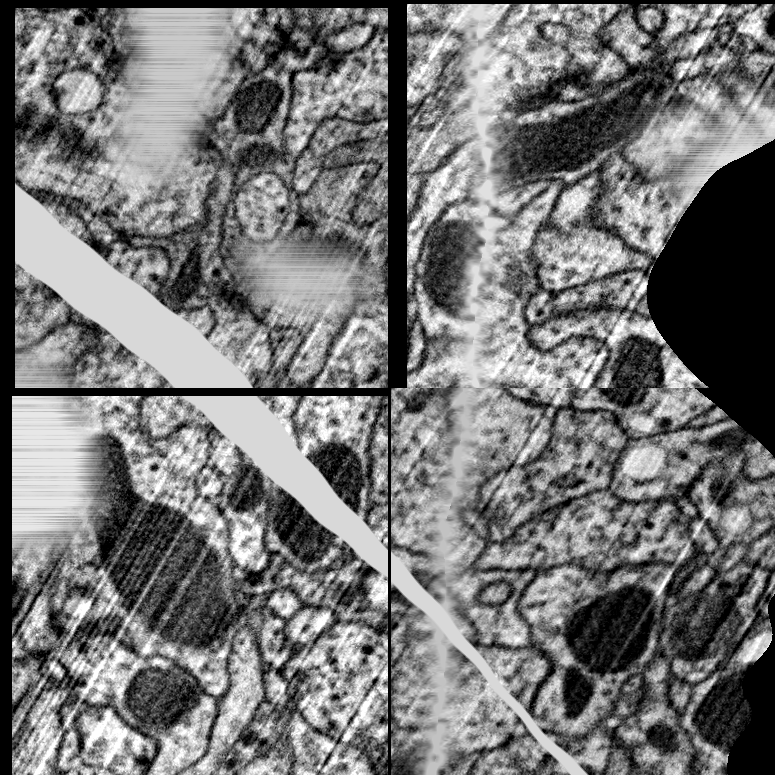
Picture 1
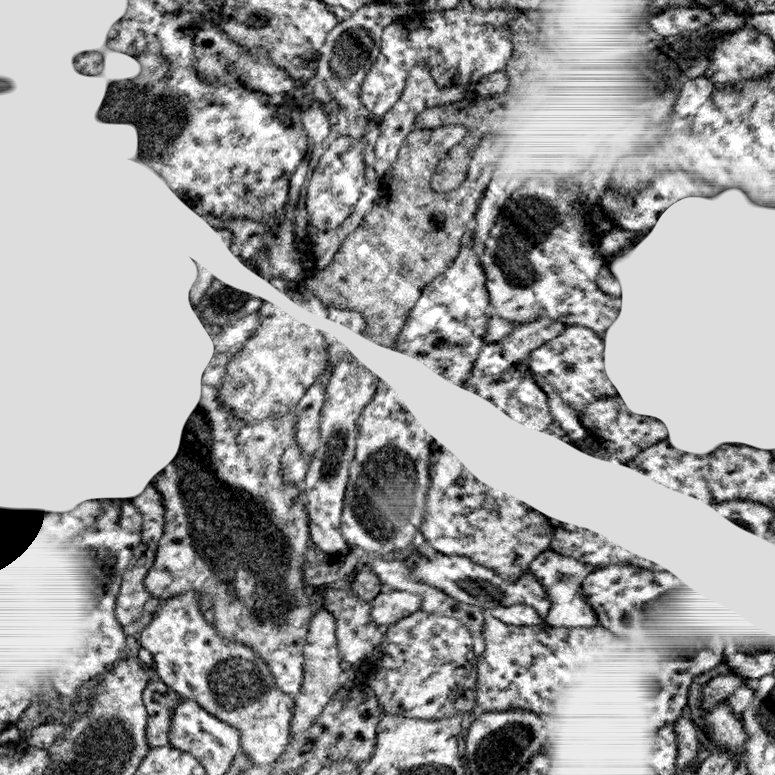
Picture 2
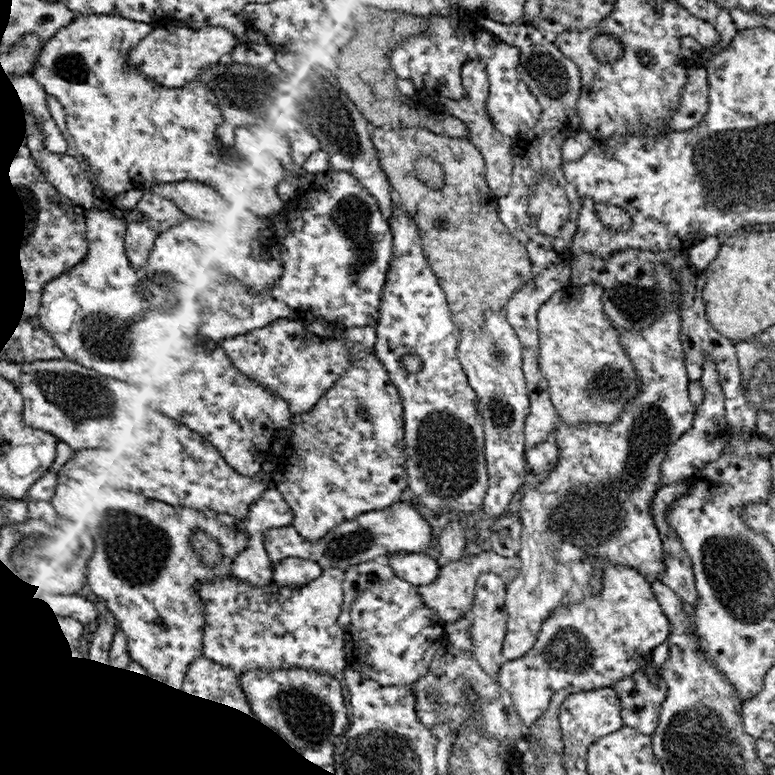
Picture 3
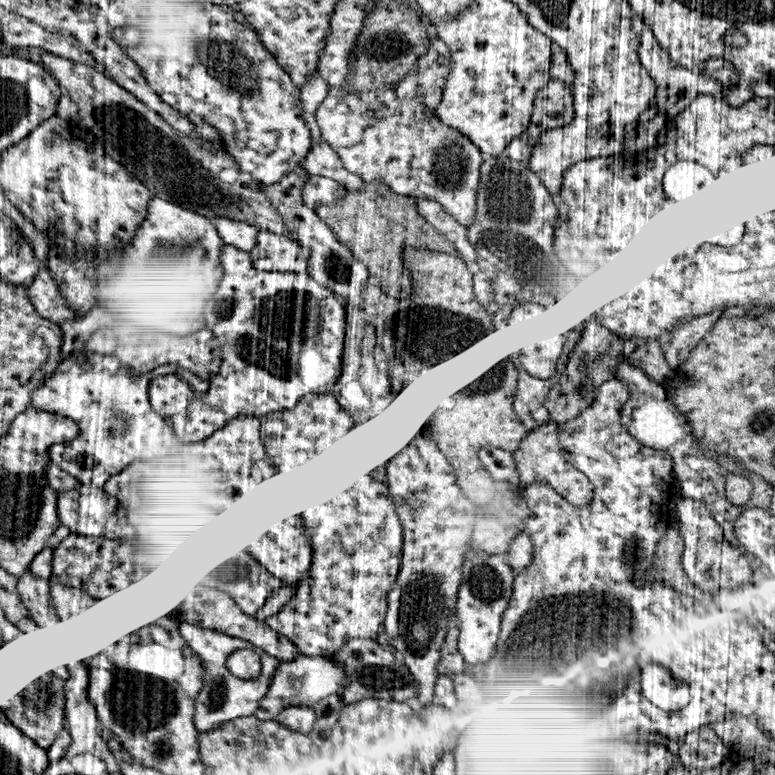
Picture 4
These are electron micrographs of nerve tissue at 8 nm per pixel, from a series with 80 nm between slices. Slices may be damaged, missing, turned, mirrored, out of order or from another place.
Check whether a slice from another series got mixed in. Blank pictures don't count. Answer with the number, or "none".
none

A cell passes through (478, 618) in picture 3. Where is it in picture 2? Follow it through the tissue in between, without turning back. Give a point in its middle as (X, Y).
(321, 677)

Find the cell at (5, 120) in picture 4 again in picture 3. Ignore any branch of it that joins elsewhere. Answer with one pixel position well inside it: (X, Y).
(16, 12)

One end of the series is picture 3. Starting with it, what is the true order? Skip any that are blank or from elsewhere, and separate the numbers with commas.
3, 2, 1, 4

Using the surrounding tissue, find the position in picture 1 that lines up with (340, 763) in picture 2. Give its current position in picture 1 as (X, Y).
(266, 771)

